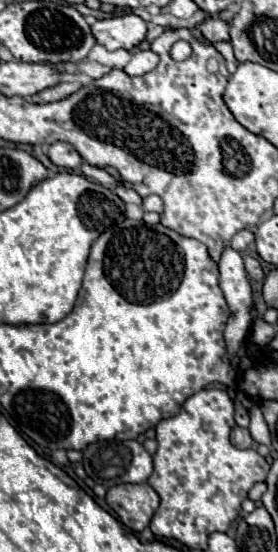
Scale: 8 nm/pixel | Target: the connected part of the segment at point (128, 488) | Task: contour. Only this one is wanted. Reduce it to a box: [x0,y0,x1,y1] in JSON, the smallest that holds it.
[105,484,159,532]

